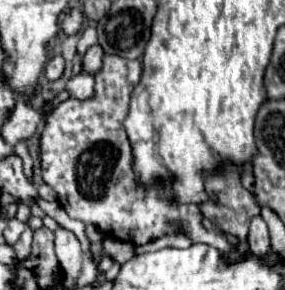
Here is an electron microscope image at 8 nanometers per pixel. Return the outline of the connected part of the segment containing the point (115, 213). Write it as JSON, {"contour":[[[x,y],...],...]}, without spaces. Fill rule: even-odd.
{"contour":[[[105,55],[103,69],[95,75],[95,97],[87,101],[67,99],[53,109],[41,133],[43,181],[57,191],[57,201],[71,219],[95,225],[111,239],[145,245],[163,235],[185,233],[193,243],[213,245],[237,259],[223,235],[207,231],[201,225],[203,215],[195,203],[179,203],[173,197],[171,177],[157,179],[151,187],[135,181],[133,153],[123,119],[129,113],[129,99],[139,79],[139,59],[129,61],[117,55]],[[175,223],[181,223],[181,227]]]}

